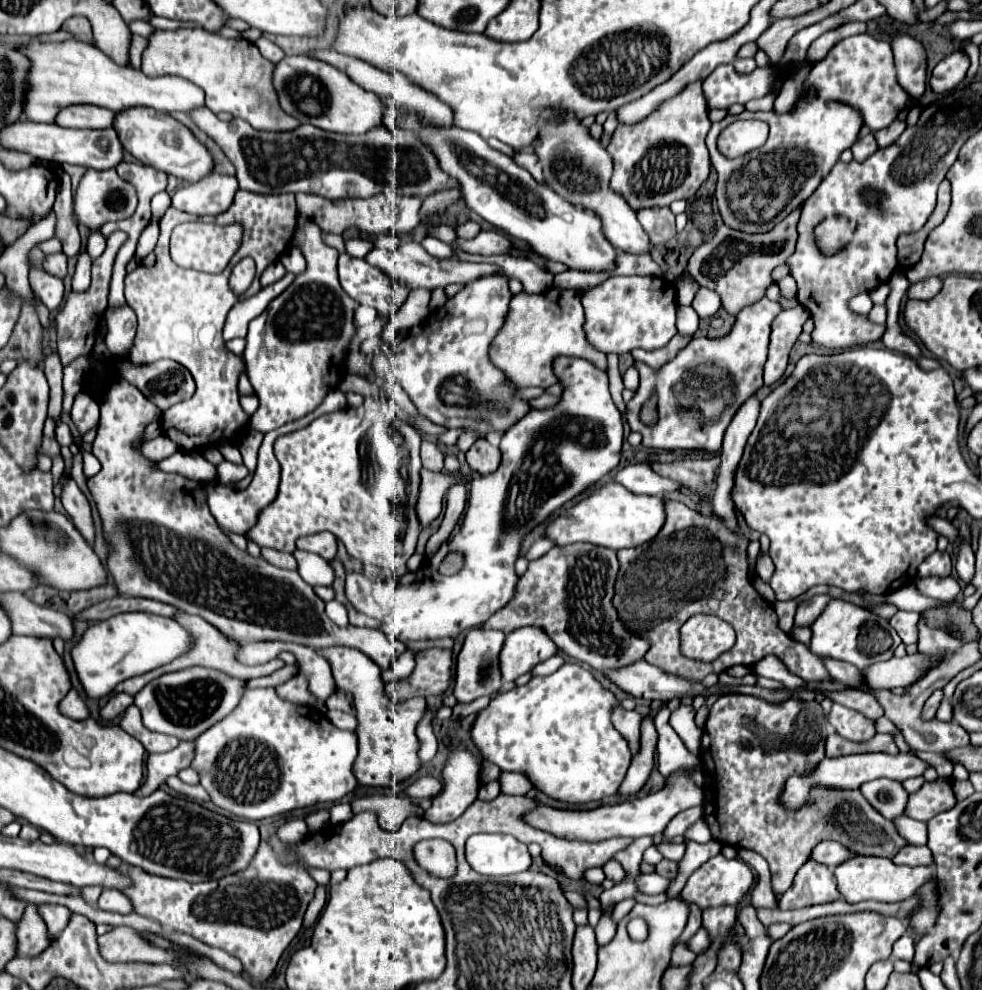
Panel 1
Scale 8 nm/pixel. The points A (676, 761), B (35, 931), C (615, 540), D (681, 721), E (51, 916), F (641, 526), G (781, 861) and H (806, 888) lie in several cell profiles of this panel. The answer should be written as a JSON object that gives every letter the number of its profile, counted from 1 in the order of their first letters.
{"A":1,"B":2,"C":3,"D":4,"E":5,"F":3,"G":6,"H":7}

